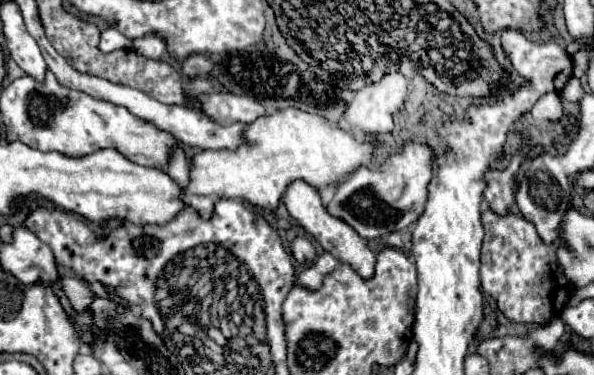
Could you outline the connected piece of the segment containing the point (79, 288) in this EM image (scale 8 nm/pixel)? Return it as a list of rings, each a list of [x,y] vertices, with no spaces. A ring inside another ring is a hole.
[[[73,278],[73,310],[85,312],[89,308],[89,300],[93,300],[93,294],[79,278]]]

